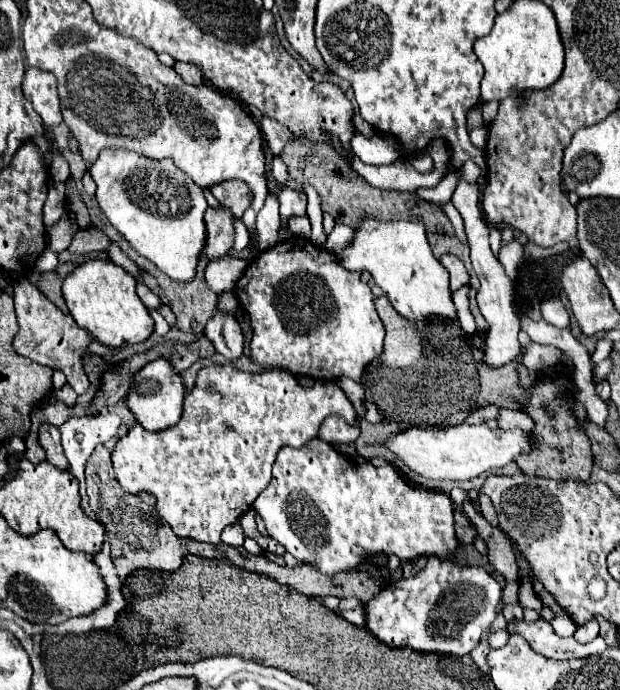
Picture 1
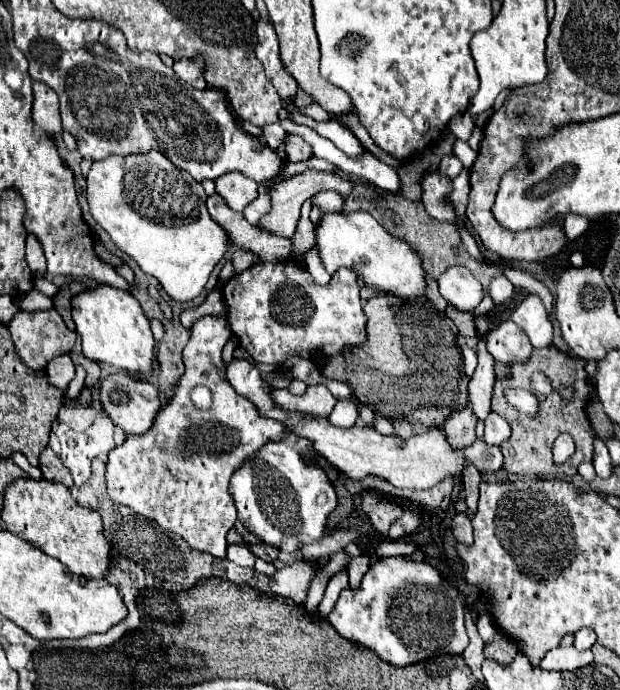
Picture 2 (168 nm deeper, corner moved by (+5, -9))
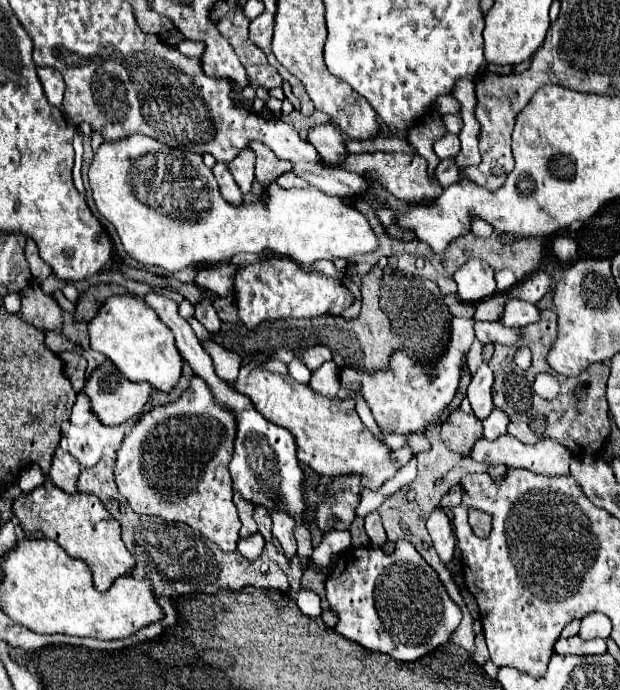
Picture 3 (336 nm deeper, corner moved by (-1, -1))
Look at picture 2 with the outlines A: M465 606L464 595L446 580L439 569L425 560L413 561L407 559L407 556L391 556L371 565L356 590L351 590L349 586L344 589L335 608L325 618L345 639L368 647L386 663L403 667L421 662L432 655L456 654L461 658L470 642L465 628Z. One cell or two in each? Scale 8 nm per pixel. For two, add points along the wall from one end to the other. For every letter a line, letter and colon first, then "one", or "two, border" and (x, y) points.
A: one

